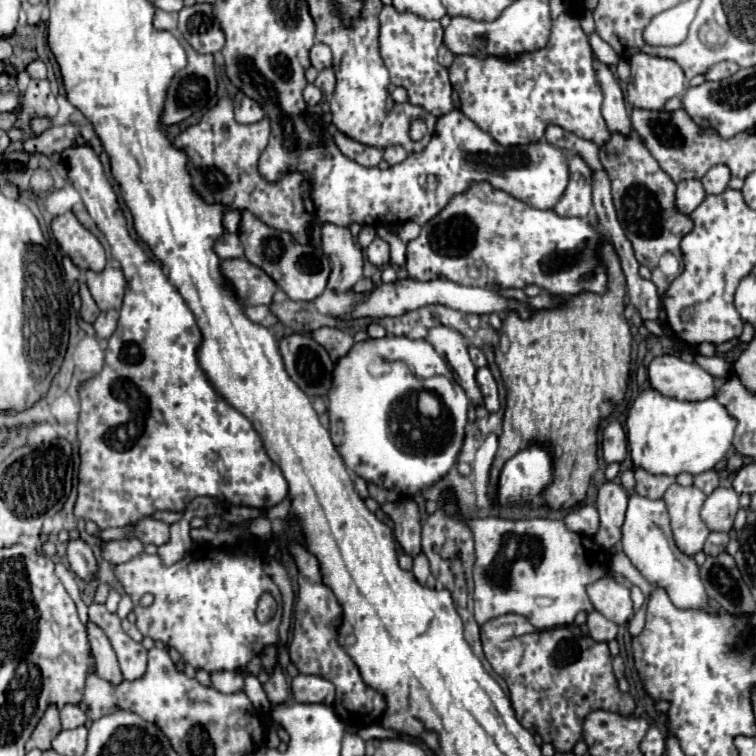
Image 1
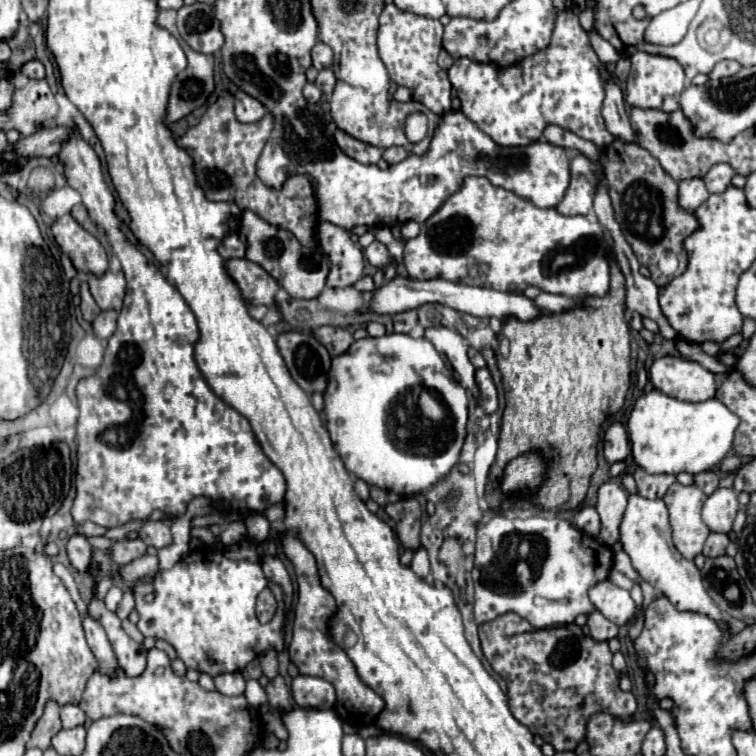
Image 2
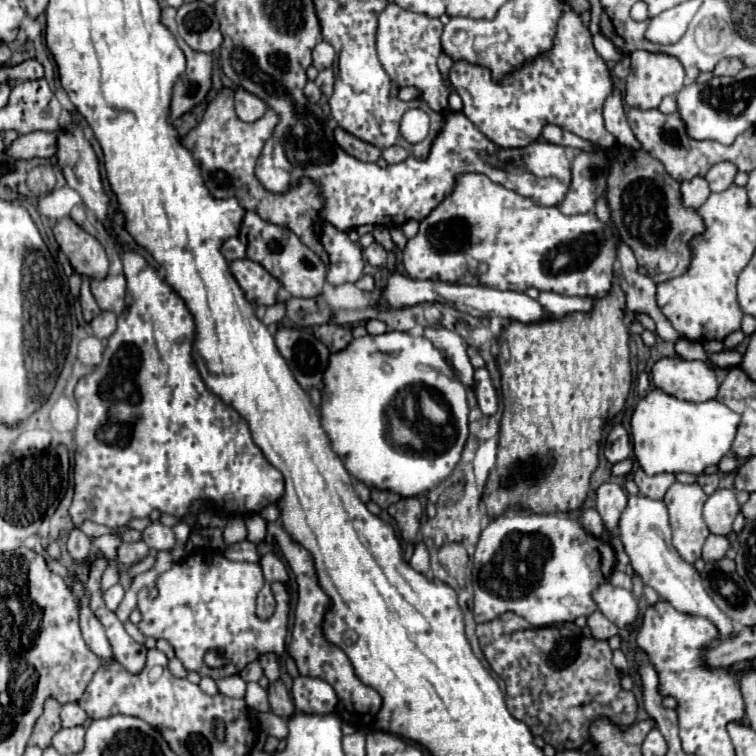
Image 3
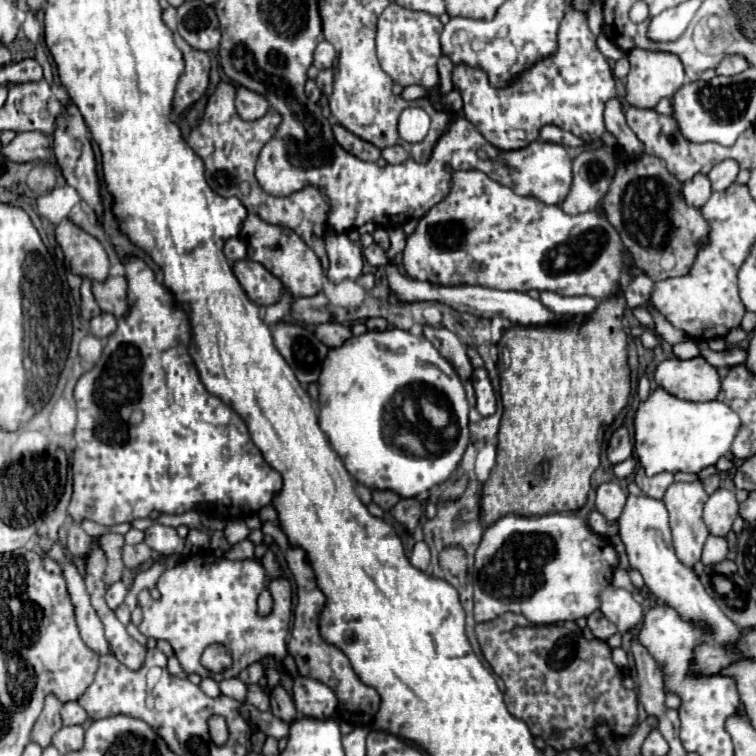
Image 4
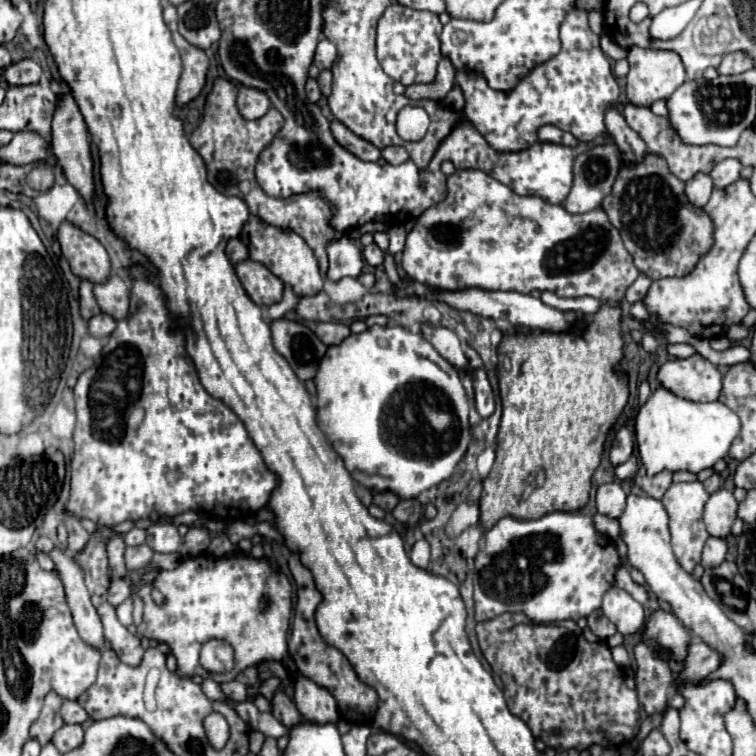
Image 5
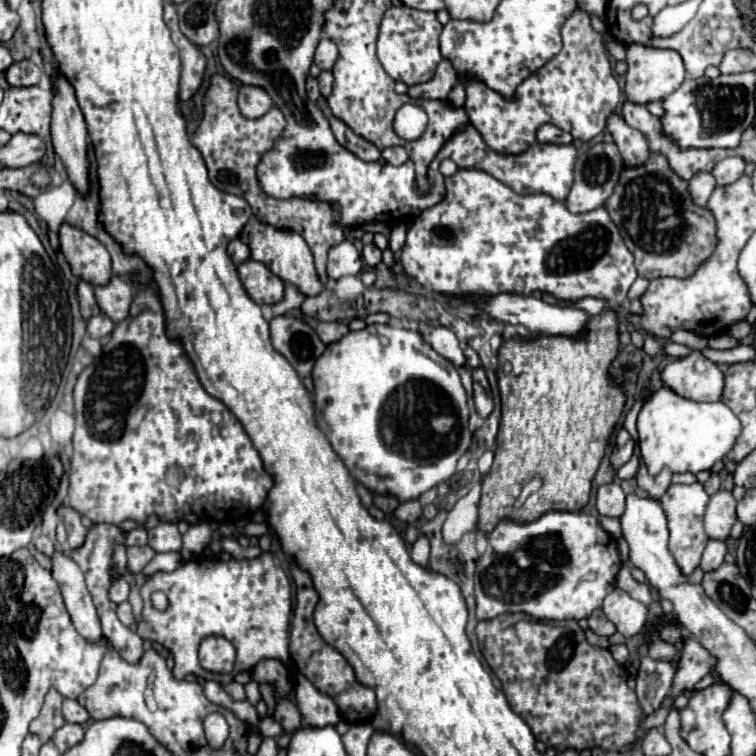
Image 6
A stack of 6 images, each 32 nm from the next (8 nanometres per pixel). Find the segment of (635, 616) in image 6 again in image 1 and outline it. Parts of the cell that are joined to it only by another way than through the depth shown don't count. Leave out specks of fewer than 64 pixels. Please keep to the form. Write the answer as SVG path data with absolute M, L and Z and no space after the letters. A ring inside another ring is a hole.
M610 574L588 586L588 596L594 608L616 624L626 624L634 616L630 590L616 584Z

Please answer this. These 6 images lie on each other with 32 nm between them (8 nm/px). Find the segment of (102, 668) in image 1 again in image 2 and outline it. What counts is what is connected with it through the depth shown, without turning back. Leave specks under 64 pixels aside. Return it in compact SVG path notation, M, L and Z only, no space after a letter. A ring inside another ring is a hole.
M86 614L82 618L82 628L84 628L84 636L86 636L90 650L94 652L94 656L100 662L100 670L106 674L114 674L118 662L116 662L116 656L112 652L112 646L108 642L106 634L104 634L104 628L100 624L96 624L96 620L90 618L90 614Z

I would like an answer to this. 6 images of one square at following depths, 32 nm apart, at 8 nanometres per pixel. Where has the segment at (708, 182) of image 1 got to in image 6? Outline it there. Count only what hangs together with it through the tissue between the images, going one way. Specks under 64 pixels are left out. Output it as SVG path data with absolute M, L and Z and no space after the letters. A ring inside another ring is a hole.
M728 156L722 162L716 164L716 168L712 170L712 176L716 178L718 186L728 186L732 182L736 182L742 174L744 174L744 166L746 160L740 156Z

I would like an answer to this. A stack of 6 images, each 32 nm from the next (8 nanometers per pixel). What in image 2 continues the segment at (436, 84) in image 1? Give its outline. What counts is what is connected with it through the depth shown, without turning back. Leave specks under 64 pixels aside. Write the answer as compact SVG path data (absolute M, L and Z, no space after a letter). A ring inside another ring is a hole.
M388 4L380 14L378 28L378 54L384 62L390 80L398 86L406 86L414 90L414 100L428 106L434 114L446 114L452 110L452 84L448 74L436 64L438 52L442 50L442 24L440 20L432 20L414 12L404 12L394 4Z

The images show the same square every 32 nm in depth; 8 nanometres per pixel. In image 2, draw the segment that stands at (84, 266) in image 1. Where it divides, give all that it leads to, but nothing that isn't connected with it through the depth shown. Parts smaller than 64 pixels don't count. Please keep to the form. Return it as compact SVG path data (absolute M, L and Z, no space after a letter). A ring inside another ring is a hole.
M70 214L54 222L52 234L78 272L102 276L108 270L108 258L102 244L90 232L86 232Z

